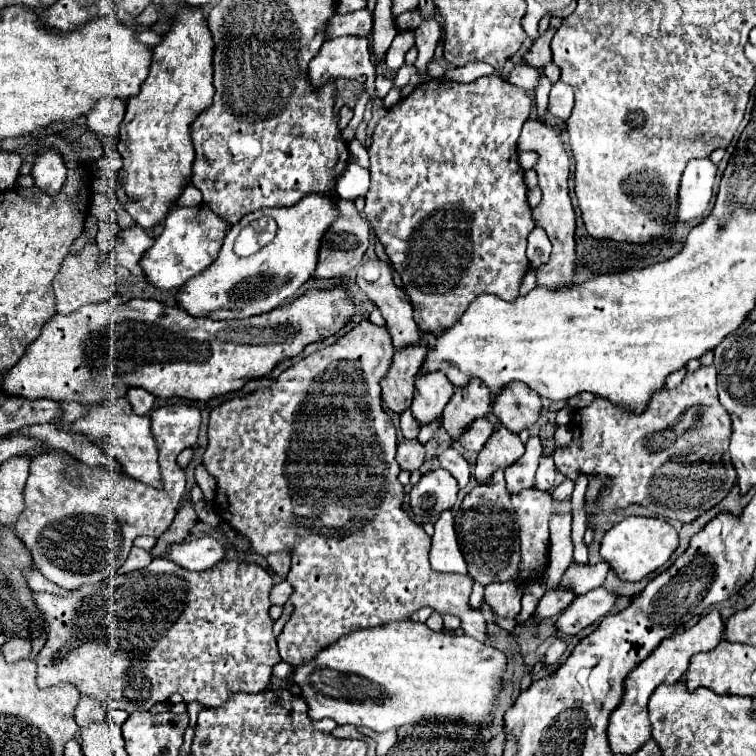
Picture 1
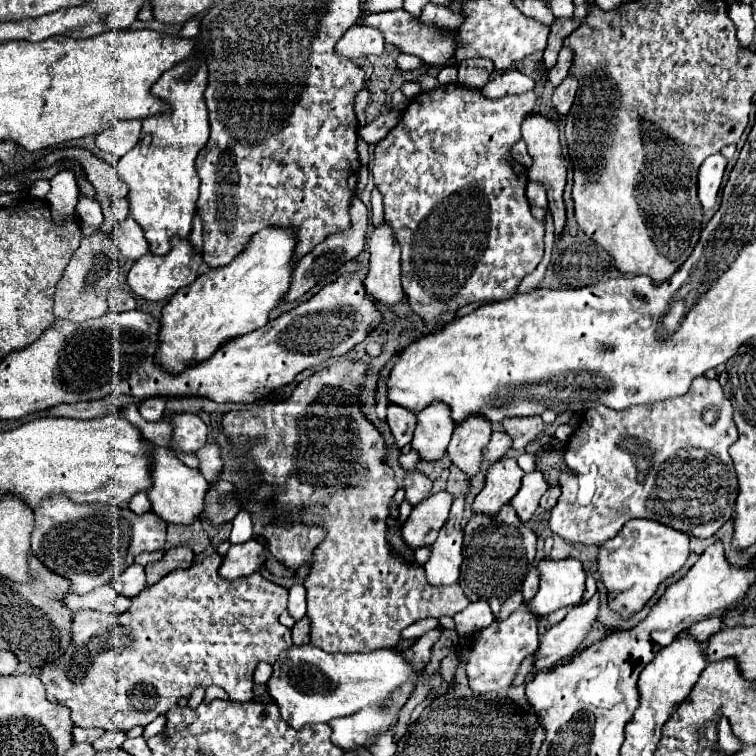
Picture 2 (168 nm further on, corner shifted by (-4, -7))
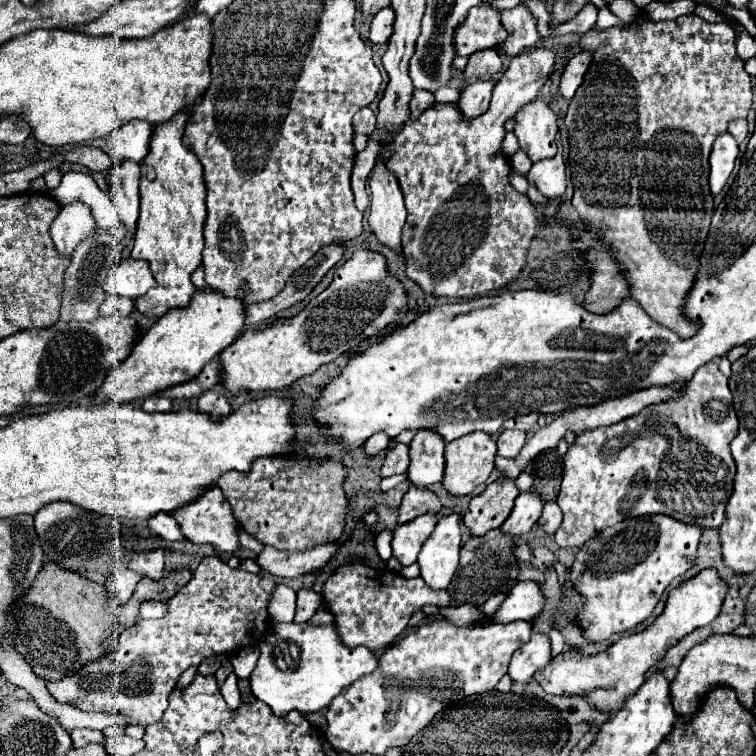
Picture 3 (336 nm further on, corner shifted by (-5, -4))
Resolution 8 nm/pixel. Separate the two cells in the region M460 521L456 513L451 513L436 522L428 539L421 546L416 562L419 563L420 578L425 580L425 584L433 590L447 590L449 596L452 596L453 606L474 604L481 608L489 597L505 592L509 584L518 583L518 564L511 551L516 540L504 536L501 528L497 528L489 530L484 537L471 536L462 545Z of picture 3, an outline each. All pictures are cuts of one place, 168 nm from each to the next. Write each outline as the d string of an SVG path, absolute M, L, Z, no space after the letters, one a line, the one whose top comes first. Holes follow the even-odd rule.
M451 513L440 519L419 550L416 562L419 563L421 570L420 578L423 578L425 584L430 585L433 590L446 590L446 587L452 583L453 576L458 568L460 550L462 549L460 521L461 519L456 513Z
M501 528L489 530L484 537L471 536L467 543L462 545L458 568L453 576L452 583L446 587L449 596L452 596L452 605L461 606L474 604L481 608L482 604L495 593L505 592L507 585L518 583L517 560L511 551L516 540L504 536Z

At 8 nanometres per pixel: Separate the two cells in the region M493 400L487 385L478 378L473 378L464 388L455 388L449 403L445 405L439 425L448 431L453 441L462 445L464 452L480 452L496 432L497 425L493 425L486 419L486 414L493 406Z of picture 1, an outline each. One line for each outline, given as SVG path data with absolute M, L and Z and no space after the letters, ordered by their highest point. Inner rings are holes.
M473 378L464 388L455 388L449 403L445 405L439 425L442 426L453 441L459 441L464 430L478 418L486 418L493 398L487 385Z
M486 418L474 420L472 425L464 430L458 443L462 445L464 452L480 452L484 445L491 440L491 436L496 432L497 425L493 425Z

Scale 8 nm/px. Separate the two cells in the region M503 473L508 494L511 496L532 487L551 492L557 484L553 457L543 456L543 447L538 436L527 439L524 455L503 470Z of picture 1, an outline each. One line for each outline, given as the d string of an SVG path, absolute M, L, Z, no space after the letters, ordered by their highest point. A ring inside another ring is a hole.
M530 436L525 443L524 455L503 470L508 494L514 496L525 489L535 487L535 476L541 456L543 456L541 440L538 436Z
M541 456L535 476L535 488L540 488L540 491L551 492L557 484L556 477L557 470L553 457Z

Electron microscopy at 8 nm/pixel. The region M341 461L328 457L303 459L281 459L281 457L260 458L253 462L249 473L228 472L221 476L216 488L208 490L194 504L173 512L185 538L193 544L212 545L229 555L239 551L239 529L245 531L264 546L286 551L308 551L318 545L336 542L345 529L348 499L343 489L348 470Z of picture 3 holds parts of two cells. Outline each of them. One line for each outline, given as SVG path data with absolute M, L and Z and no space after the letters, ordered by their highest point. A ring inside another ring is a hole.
M278 456L273 458L260 458L253 462L252 469L249 473L228 472L223 474L220 480L218 480L217 486L221 488L221 491L223 491L225 497L228 499L229 504L231 504L235 518L239 520L242 528L264 546L271 546L275 549L286 551L308 551L313 549L313 547L318 547L318 545L336 542L343 534L343 529L345 529L345 516L348 512L348 493L343 489L343 481L345 481L345 477L347 477L348 473L348 470L345 468L343 462L328 457L303 459L303 461L297 461L297 459L281 459L281 457Z
M218 486L204 493L204 496L196 503L189 504L188 507L182 508L178 512L173 512L172 517L179 524L185 538L192 541L193 544L212 545L213 548L229 555L234 554L235 551L237 552L241 548L239 542L241 523L235 518L231 504L229 504L228 499Z

